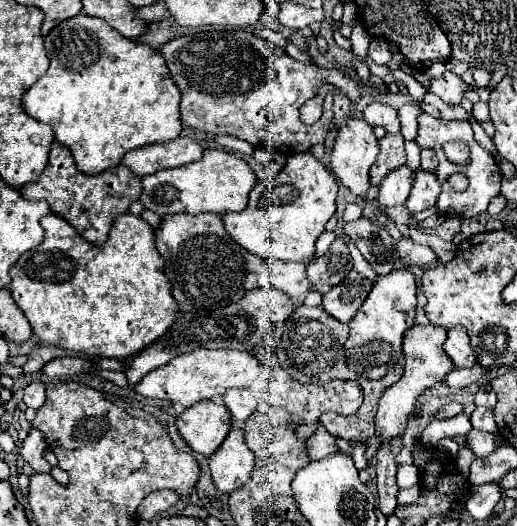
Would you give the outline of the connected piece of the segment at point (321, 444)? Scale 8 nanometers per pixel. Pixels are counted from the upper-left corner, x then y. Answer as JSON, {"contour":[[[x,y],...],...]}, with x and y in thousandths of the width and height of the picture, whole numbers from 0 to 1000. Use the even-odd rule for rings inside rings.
{"contour":[[[617,808],[613,823],[602,835],[594,835],[594,854],[598,854],[594,861],[598,861],[602,876],[617,876],[617,873],[625,873],[625,869],[656,857],[656,850],[648,842],[648,831],[636,827],[625,808]]]}

